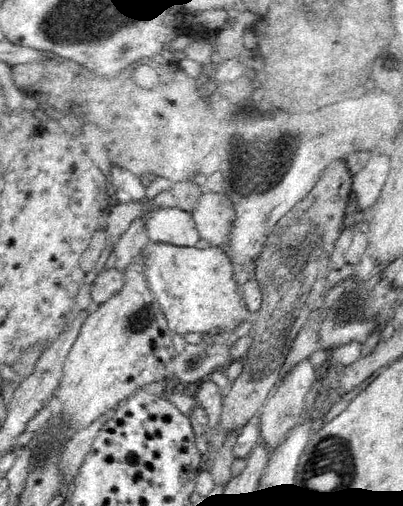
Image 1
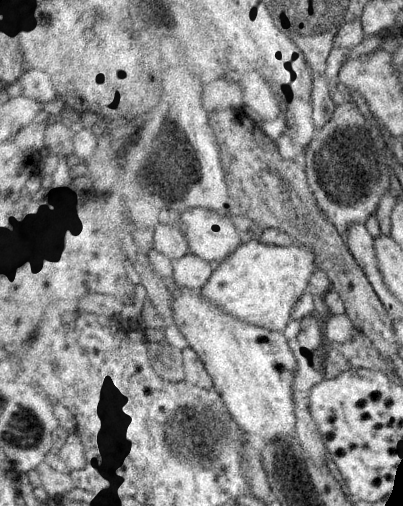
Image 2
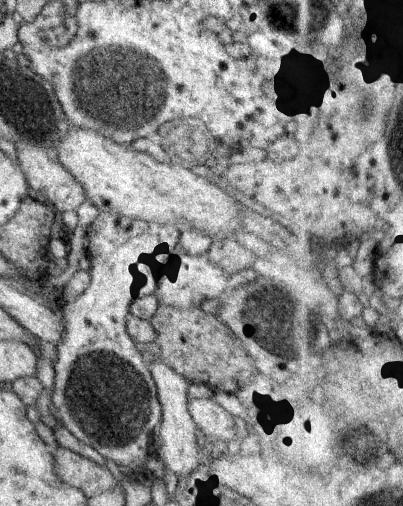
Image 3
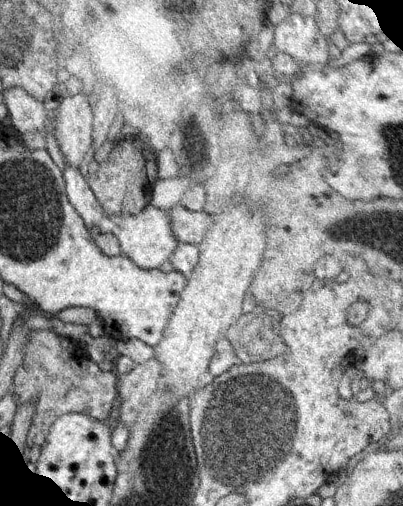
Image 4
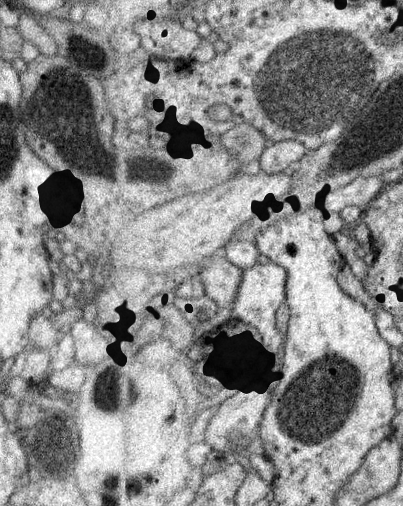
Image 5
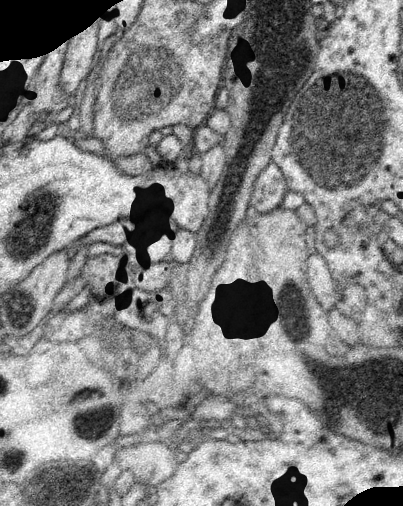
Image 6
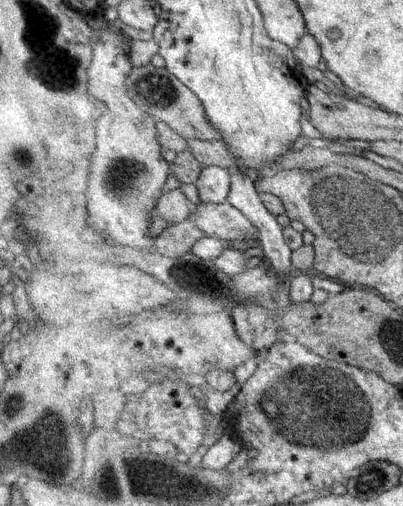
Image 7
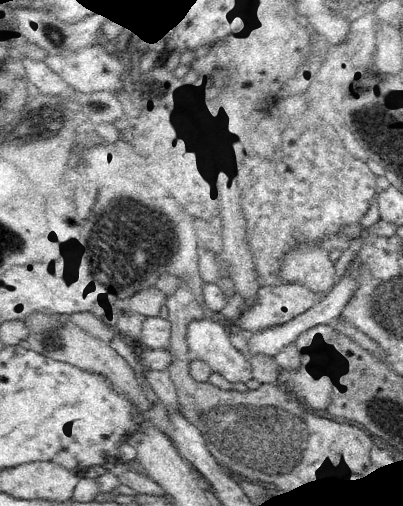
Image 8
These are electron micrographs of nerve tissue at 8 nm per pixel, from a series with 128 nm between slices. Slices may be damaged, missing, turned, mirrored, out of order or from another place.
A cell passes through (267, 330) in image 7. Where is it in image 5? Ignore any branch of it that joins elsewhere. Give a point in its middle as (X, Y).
(277, 156)

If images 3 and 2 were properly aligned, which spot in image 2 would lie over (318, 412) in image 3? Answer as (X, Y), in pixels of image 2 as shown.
(169, 59)

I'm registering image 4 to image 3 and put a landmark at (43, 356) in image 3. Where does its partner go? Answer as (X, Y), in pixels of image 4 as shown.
(5, 285)

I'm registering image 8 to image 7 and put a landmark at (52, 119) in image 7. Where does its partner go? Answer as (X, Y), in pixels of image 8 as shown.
(18, 223)

